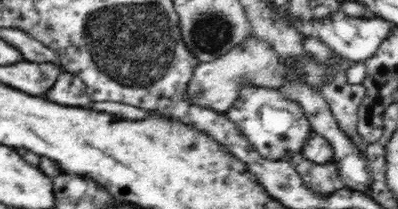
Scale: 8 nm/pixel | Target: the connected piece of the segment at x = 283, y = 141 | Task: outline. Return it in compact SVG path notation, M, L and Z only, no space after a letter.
M244 83L239 88L237 99L224 114L236 124L258 154L268 160L288 161L290 154L301 154L304 144L314 133L303 108L288 99L280 89Z

